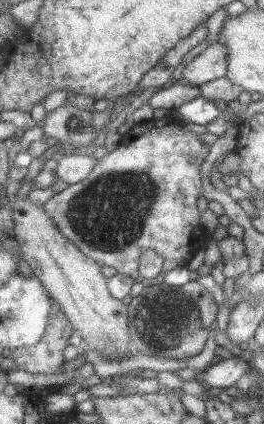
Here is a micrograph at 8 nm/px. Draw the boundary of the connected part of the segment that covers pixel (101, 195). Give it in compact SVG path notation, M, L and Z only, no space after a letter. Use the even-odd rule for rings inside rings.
M153 117L144 121L143 123L136 123L130 128L129 131L123 133L119 140L116 149L111 152L107 152L102 158L96 159L94 167L91 172L80 182L76 184L70 184L62 192L58 194L54 193L52 198L42 204L42 210L46 212L46 217L50 217L54 224L58 227L58 230L62 233L63 237L66 237L68 241L73 242L76 248L85 254L87 258L90 258L98 267L112 268L115 272L130 276L136 283L141 283L143 286L163 285L162 278L166 275L168 270L172 268L183 267L185 261L200 248L204 248L204 242L208 236L203 232L199 219L199 212L197 210L198 197L201 196L202 182L200 182L200 165L204 162L207 153L209 152L208 144L202 142L202 138L198 134L188 132L185 127L166 125L164 126L164 118L154 119ZM145 250L154 250L164 262L162 264L161 272L155 278L142 278L138 274L138 260L142 256Z

